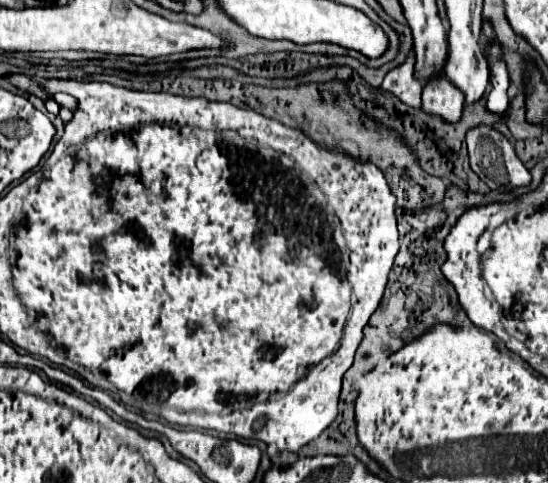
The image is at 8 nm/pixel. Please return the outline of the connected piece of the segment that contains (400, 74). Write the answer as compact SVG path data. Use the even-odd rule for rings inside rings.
M414 49L408 53L406 61L402 65L398 65L396 69L388 71L388 75L384 77L382 89L390 91L392 95L396 95L402 103L410 105L410 107L420 107L420 97L422 97L422 79L416 79L416 69L414 69Z

